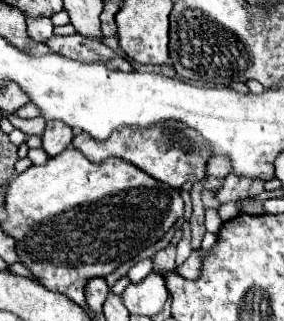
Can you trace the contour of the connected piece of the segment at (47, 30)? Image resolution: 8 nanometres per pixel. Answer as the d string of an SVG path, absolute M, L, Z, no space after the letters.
M26 17L26 23L28 23L28 33L34 41L44 43L46 39L52 37L54 25L48 17Z

